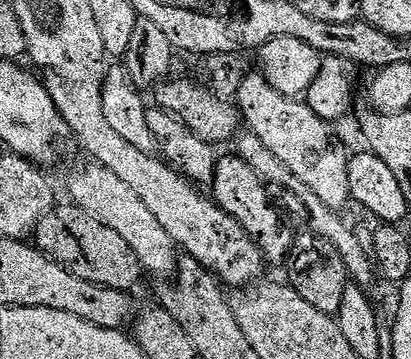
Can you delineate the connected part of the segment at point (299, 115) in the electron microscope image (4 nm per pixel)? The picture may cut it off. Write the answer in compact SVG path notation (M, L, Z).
M259 71L248 72L245 83L241 83L237 108L246 128L255 133L257 139L261 139L261 143L265 143L265 147L269 147L269 151L273 151L273 155L277 155L277 159L281 159L281 163L285 163L285 167L289 167L289 171L293 171L293 175L297 175L297 179L301 179L301 183L305 183L305 187L309 187L309 191L313 191L313 195L317 195L321 203L325 203L325 207L343 211L352 200L349 189L349 152L335 138L335 133L331 130L334 129L332 122L321 119L321 115L307 106L306 100L281 95L281 91L272 87Z

